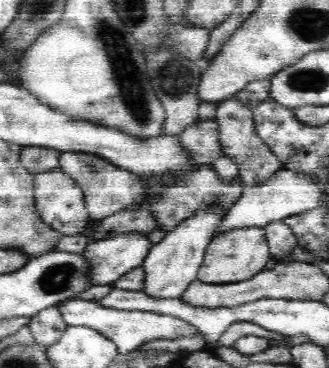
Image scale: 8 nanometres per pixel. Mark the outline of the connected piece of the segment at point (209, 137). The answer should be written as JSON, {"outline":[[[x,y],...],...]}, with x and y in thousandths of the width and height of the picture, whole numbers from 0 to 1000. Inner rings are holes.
{"outline":[[[653,323],[581,334],[544,364],[556,394],[581,410],[593,443],[641,446],[678,424],[678,394],[666,386],[666,334]]]}

